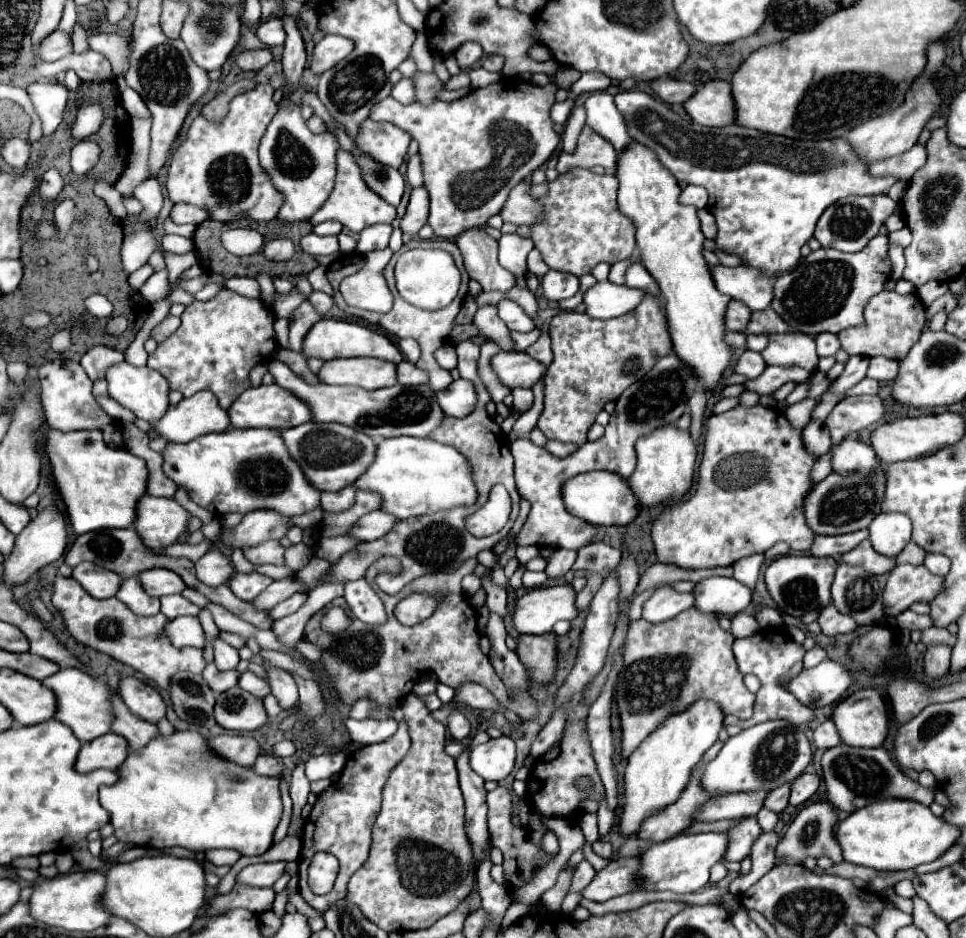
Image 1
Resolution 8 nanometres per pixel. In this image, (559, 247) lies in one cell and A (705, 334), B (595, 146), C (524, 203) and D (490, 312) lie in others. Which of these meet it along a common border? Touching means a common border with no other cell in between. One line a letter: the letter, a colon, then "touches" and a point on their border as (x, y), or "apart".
A: touches (623, 212)
B: touches (577, 167)
C: touches (539, 212)
D: apart

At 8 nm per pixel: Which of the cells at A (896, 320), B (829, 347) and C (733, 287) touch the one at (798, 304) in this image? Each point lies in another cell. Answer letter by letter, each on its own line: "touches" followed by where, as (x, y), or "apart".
A: touches (863, 313)
B: touches (828, 332)
C: touches (773, 293)

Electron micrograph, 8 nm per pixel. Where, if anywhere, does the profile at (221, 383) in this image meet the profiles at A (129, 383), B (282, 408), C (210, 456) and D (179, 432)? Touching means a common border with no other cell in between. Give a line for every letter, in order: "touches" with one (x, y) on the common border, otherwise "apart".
A: touches (160, 374)
B: touches (238, 397)
C: apart
D: touches (209, 391)

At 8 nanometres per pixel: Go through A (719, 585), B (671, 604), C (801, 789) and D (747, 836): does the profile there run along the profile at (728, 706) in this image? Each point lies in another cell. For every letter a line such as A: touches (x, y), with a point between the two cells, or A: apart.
A: touches (705, 612)
B: touches (666, 620)
C: apart
D: apart

